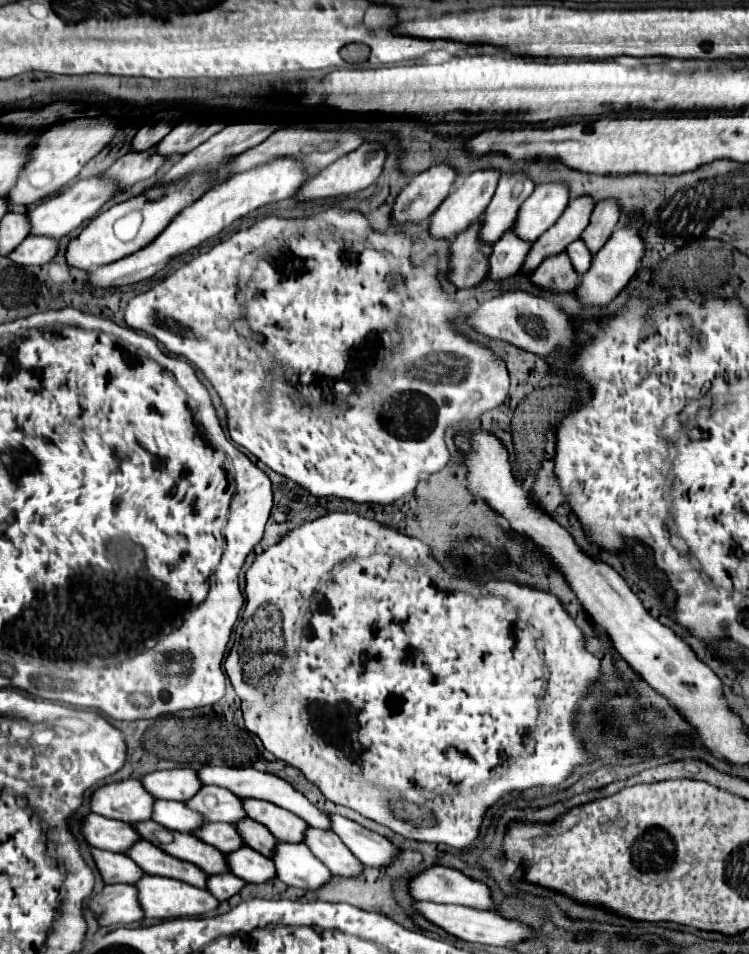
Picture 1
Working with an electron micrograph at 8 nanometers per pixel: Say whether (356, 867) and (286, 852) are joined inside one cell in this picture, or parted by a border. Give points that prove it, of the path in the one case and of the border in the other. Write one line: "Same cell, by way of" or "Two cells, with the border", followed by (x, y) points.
Two cells, with the border (304, 842), (305, 845), (309, 847), (309, 849), (315, 854), (315, 857), (318, 857), (331, 870), (331, 873), (334, 876)

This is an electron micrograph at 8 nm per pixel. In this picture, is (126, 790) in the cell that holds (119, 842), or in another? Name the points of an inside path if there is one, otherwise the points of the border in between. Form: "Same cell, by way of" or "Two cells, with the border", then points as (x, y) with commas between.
Two cells, with the border (92, 812), (98, 813), (103, 817), (108, 817), (109, 819), (116, 819), (119, 821), (126, 821), (127, 823), (134, 824)

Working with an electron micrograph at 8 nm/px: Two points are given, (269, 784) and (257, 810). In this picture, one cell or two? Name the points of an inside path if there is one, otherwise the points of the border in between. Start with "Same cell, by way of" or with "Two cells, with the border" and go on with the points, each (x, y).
Two cells, with the border (242, 798), (274, 803), (290, 811), (292, 814), (298, 815), (298, 818), (305, 820), (310, 827)

